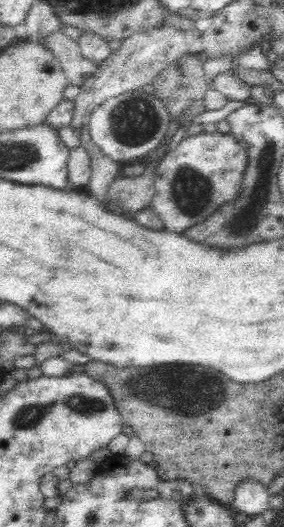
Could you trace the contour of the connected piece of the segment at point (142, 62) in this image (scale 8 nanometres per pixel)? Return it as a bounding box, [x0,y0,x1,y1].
[68,27,201,134]

